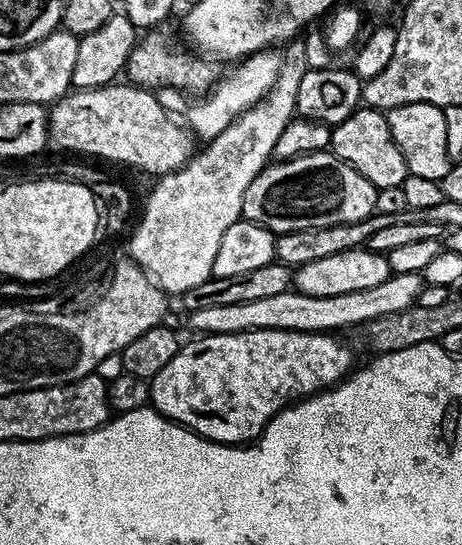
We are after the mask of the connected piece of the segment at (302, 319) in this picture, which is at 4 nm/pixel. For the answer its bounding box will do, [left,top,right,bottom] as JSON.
[186,272,425,336]

